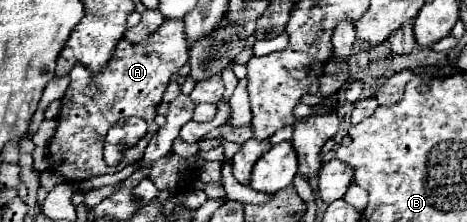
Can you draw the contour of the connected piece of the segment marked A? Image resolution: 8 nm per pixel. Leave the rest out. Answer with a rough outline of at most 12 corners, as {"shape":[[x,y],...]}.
{"shape":[[183,19],[119,41],[103,73],[69,73],[51,171],[73,183],[121,171],[103,139],[157,105],[187,63]]}

